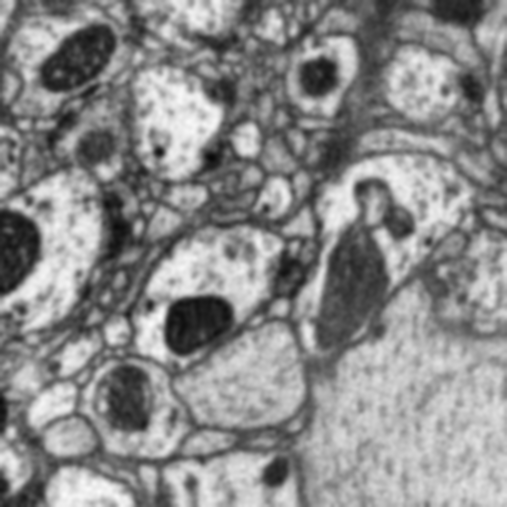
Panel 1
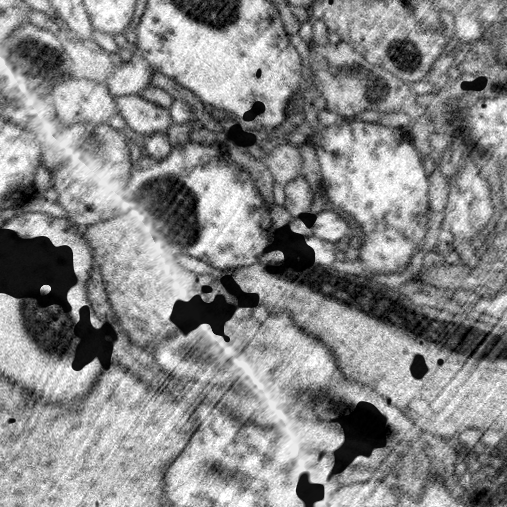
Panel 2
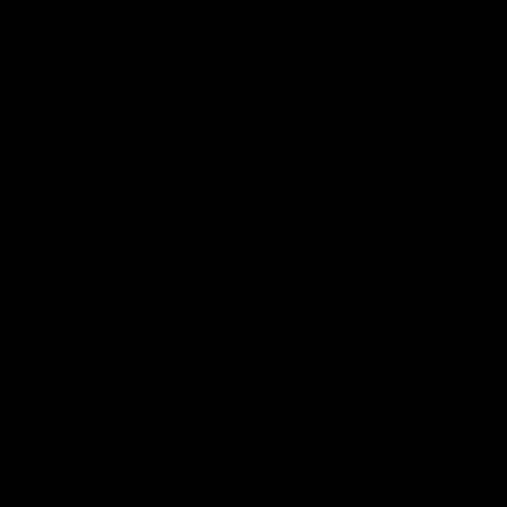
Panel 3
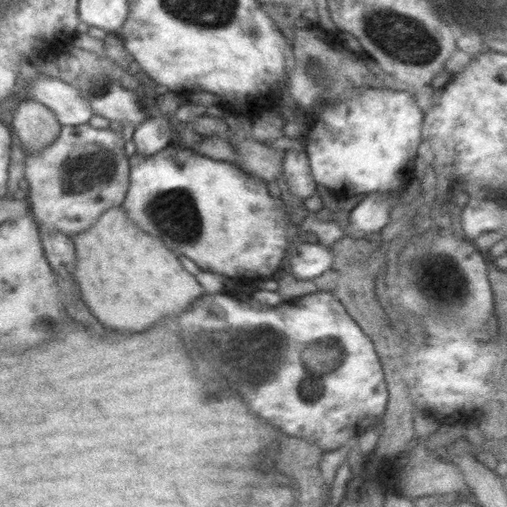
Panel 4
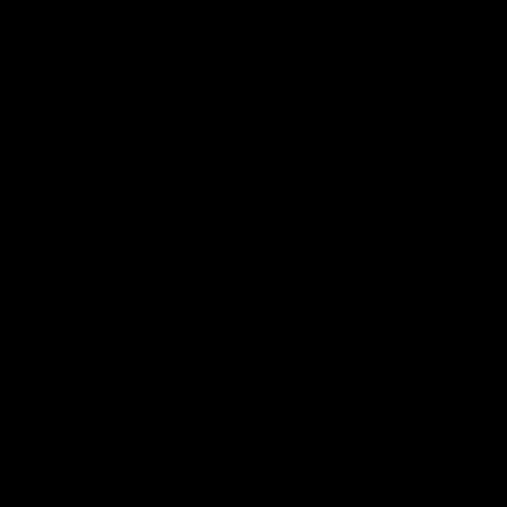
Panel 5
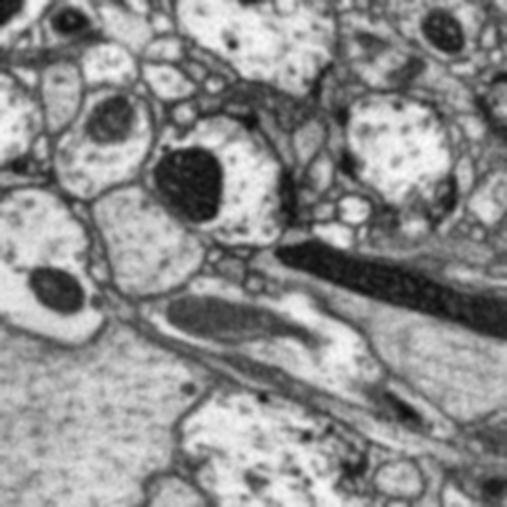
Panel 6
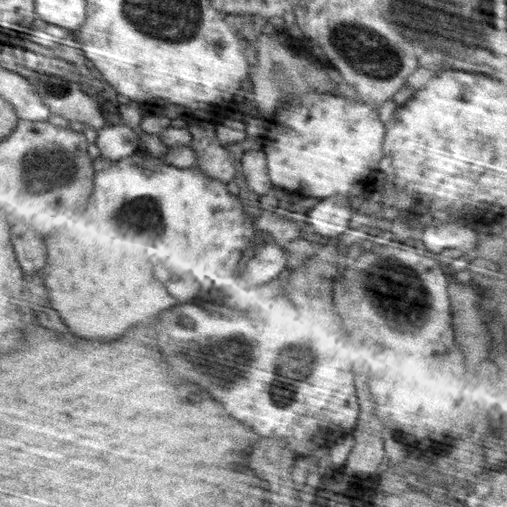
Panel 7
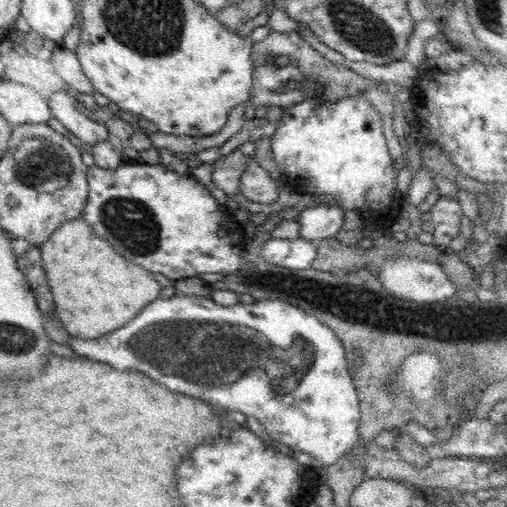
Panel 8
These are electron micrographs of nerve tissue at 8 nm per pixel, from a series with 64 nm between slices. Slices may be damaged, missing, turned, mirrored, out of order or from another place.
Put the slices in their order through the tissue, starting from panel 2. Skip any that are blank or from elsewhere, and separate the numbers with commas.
2, 6, 8, 1, 4, 7

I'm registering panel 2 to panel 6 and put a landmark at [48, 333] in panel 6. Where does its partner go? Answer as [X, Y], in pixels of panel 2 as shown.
[38, 374]

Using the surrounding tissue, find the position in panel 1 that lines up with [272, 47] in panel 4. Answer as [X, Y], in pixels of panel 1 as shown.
[65, 187]

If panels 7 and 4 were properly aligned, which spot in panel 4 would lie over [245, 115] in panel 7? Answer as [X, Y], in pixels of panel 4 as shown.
[284, 111]

